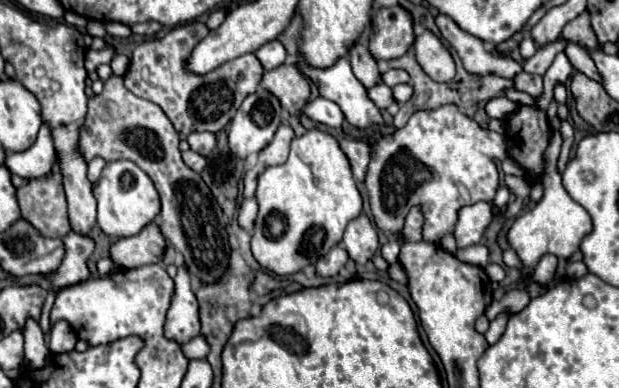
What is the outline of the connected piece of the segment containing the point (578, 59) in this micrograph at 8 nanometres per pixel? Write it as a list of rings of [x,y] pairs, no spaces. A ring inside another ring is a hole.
[[[565,42],[563,52],[567,54],[567,58],[569,58],[569,62],[573,64],[575,70],[591,76],[593,80],[599,80],[599,72],[595,68],[595,62],[593,62],[593,58],[589,56],[589,52],[587,52],[587,48],[583,44],[579,44],[579,42]]]

